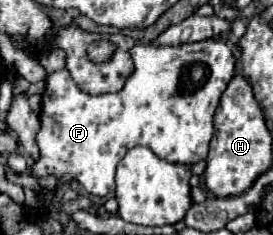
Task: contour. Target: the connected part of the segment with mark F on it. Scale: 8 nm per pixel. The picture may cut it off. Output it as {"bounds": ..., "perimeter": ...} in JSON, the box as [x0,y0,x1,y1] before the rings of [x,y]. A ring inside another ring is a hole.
{"bounds":[29,40,235,196],"perimeter":[[[203,40],[179,46],[135,44],[129,50],[135,70],[127,78],[123,90],[111,94],[87,94],[77,88],[69,70],[57,70],[47,76],[47,86],[41,96],[41,128],[37,132],[39,160],[29,166],[31,176],[55,176],[55,192],[77,180],[89,194],[107,196],[115,190],[115,166],[133,146],[145,144],[159,158],[181,164],[197,164],[207,158],[213,136],[213,114],[235,74],[235,56],[221,40]]]}

